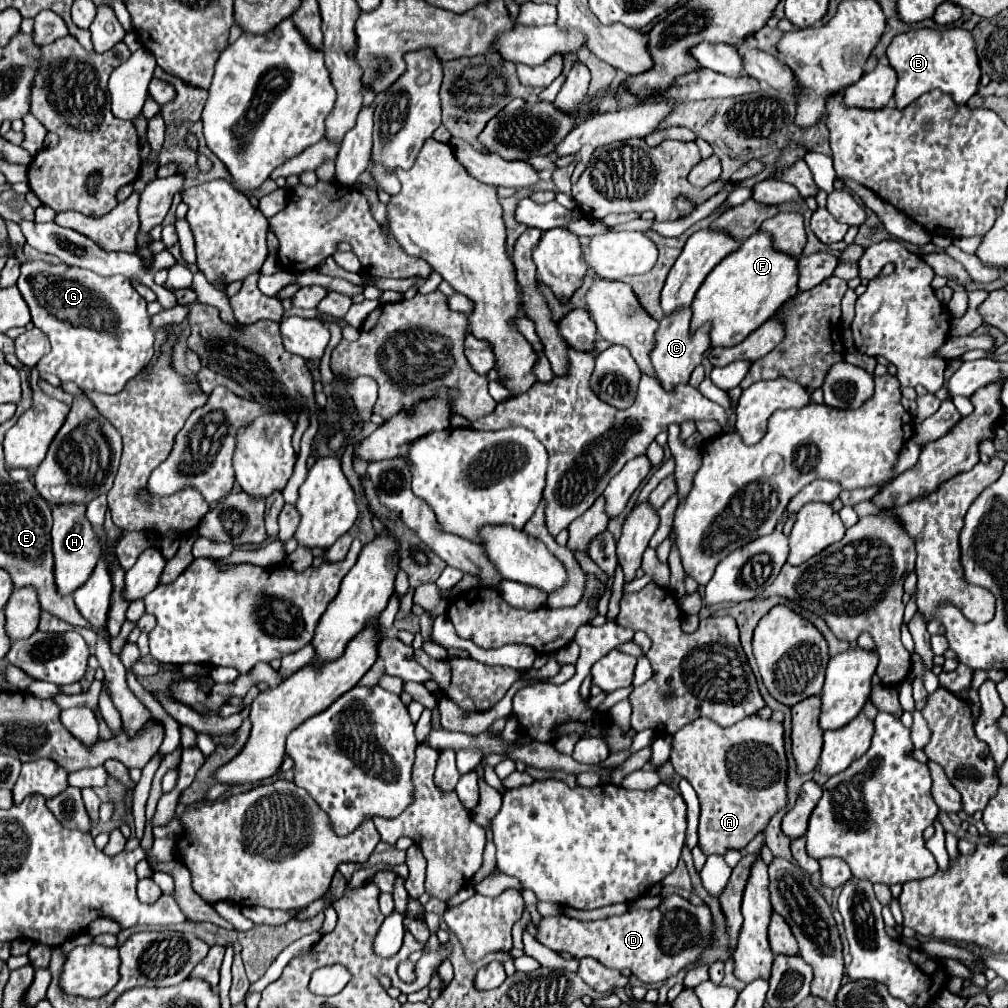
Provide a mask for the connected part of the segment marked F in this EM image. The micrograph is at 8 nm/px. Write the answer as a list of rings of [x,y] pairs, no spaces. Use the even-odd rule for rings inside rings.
[[[756,232],[744,244],[740,250],[728,254],[704,280],[704,284],[698,288],[696,298],[692,302],[692,330],[702,326],[704,322],[712,322],[710,340],[712,346],[734,346],[742,342],[750,332],[760,328],[772,314],[790,298],[798,294],[798,260],[792,256],[782,254],[774,248],[772,236],[766,232]]]

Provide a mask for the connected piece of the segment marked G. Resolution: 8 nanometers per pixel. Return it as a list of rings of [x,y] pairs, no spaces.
[[[26,262],[18,278],[18,290],[26,300],[32,324],[40,328],[50,340],[50,354],[38,362],[40,372],[52,372],[62,382],[76,382],[84,390],[96,390],[104,394],[118,394],[130,378],[144,370],[154,356],[154,328],[150,326],[150,314],[146,312],[146,300],[132,288],[128,278],[100,276],[84,268],[48,262]]]

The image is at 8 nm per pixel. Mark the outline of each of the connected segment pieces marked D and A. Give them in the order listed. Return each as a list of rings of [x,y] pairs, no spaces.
[[[664,894],[662,902],[652,910],[628,910],[620,916],[608,916],[602,920],[594,920],[594,922],[580,922],[580,920],[572,920],[568,916],[546,916],[538,922],[536,940],[558,954],[568,952],[574,958],[590,956],[590,958],[598,960],[600,964],[604,964],[606,968],[616,968],[616,970],[628,968],[638,980],[650,984],[650,982],[664,982],[666,978],[670,978],[672,974],[682,970],[686,964],[696,962],[696,958],[710,946],[712,916],[710,916],[708,906],[704,906],[704,904],[692,906],[686,898],[682,898],[678,894]]]
[[[748,716],[734,726],[722,728],[706,718],[698,718],[672,736],[670,762],[676,774],[686,778],[700,798],[702,812],[698,824],[698,846],[706,856],[724,856],[728,850],[742,850],[756,834],[764,832],[770,818],[788,804],[788,760],[784,752],[784,728],[780,722]]]

